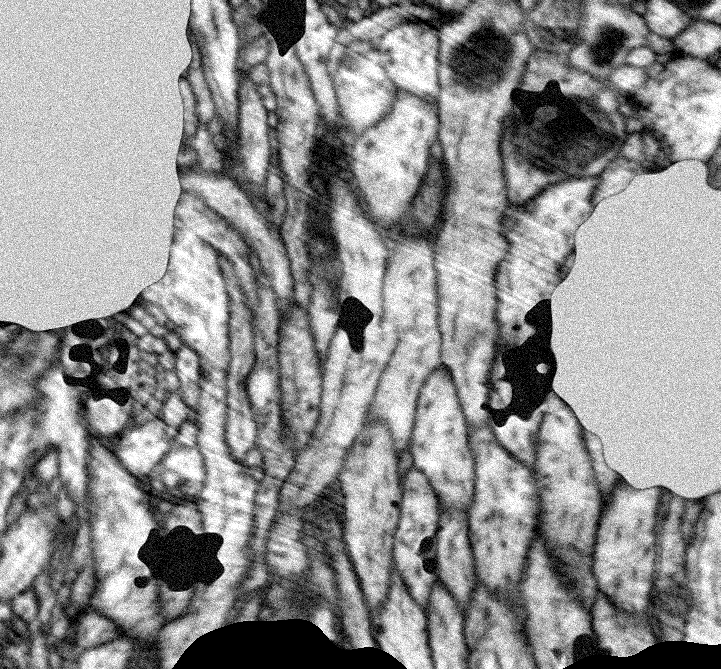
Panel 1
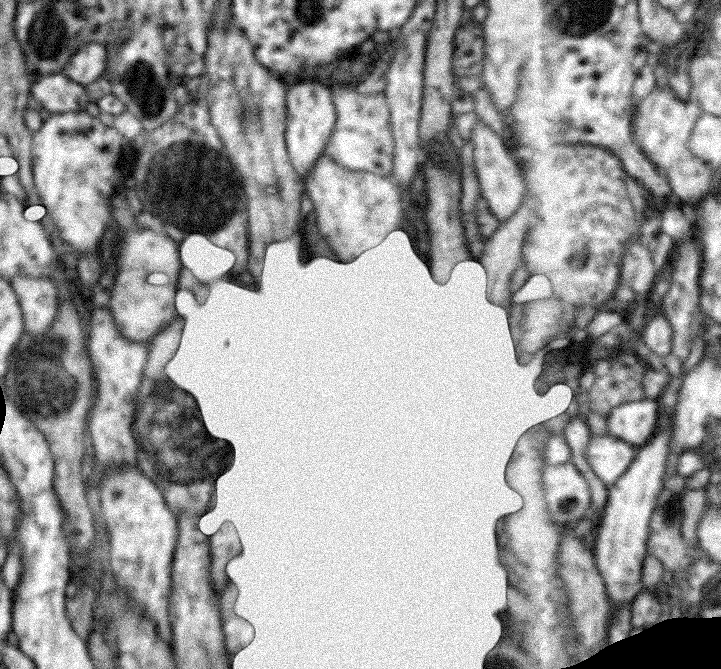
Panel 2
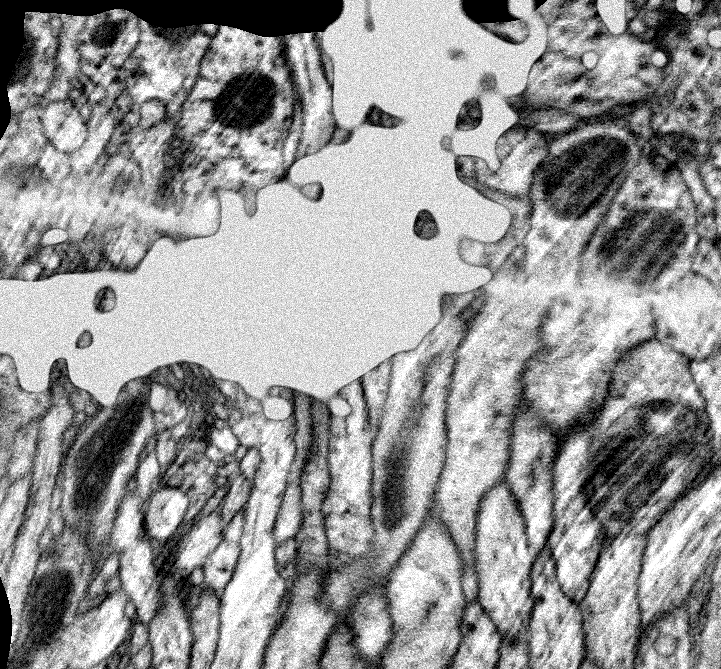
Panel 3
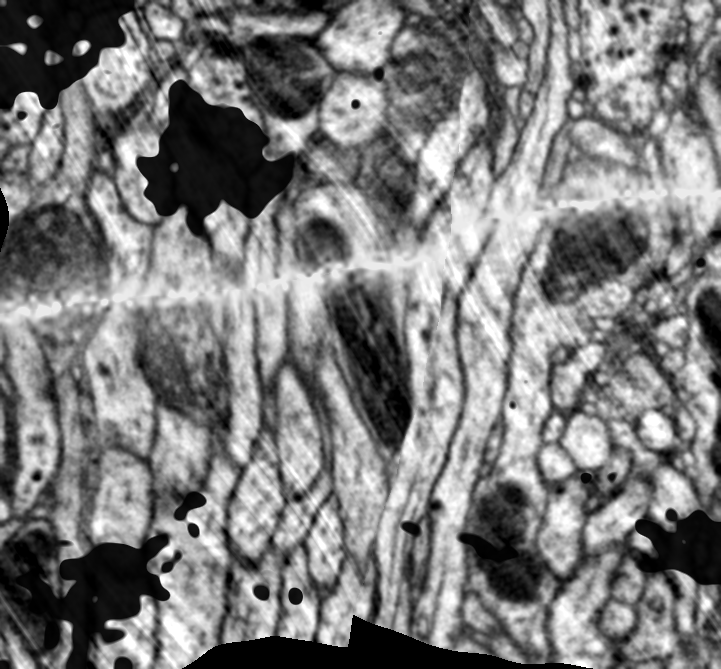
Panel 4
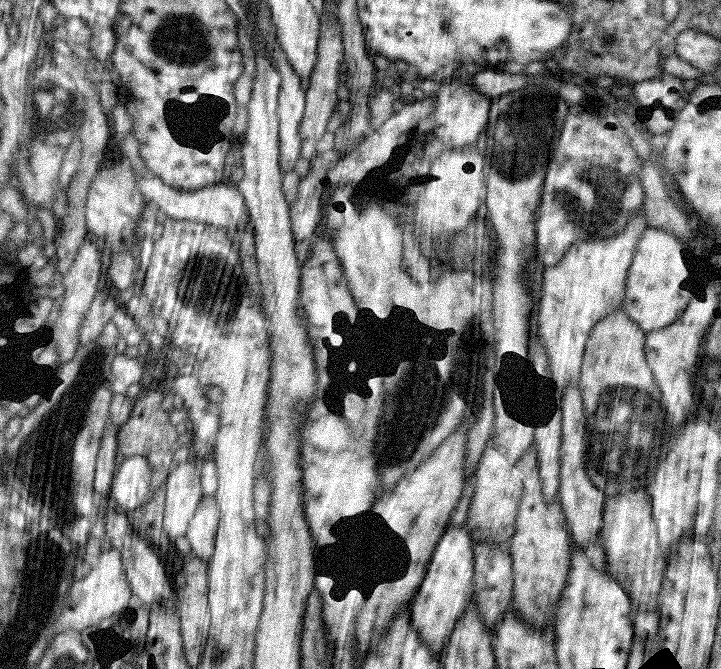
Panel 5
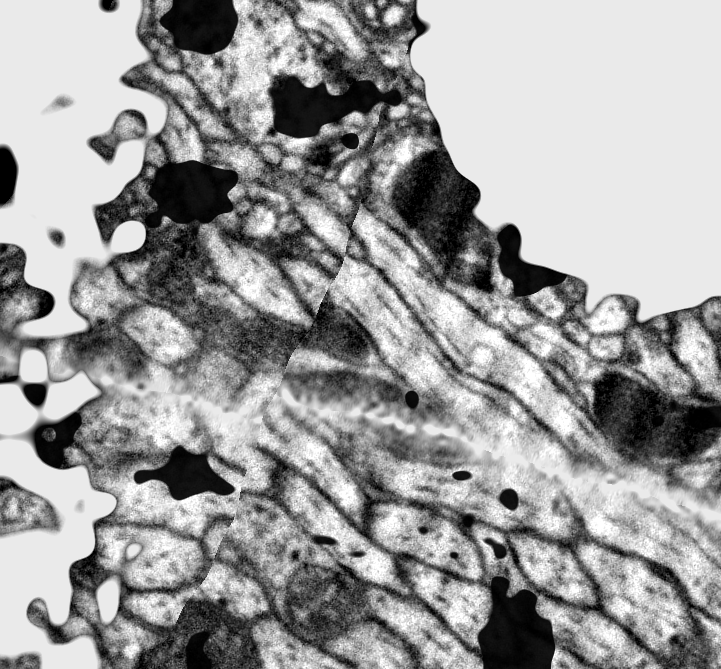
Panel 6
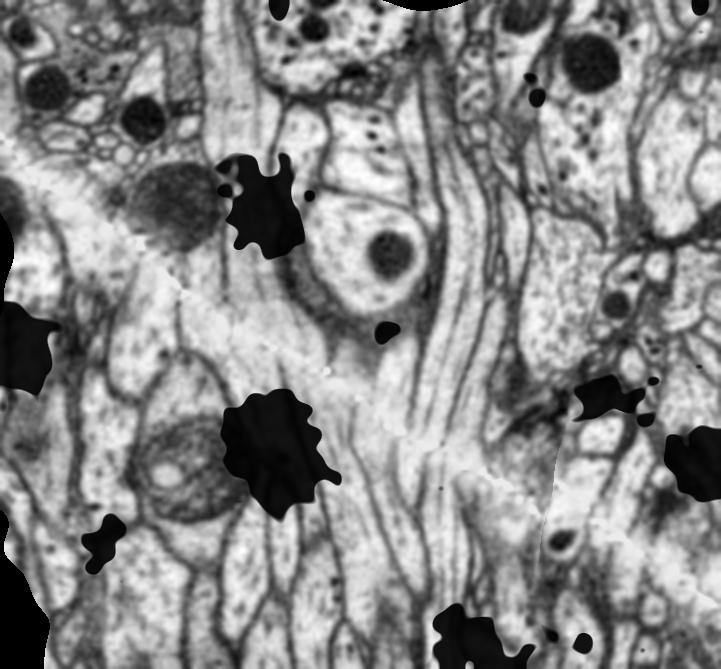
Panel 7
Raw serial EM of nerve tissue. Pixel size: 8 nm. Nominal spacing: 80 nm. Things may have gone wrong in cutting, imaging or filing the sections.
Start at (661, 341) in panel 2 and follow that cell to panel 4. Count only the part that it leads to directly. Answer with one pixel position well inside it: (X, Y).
(673, 332)

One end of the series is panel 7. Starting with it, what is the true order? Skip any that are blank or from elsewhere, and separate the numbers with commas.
7, 2, 1, 3, 5, 4, 6

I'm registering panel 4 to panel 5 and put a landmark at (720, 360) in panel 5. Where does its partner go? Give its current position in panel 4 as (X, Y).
(79, 260)

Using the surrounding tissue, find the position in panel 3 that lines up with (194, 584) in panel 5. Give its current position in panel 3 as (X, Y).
(203, 603)

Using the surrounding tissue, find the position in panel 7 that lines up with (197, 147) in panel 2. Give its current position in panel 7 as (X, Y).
(186, 167)

